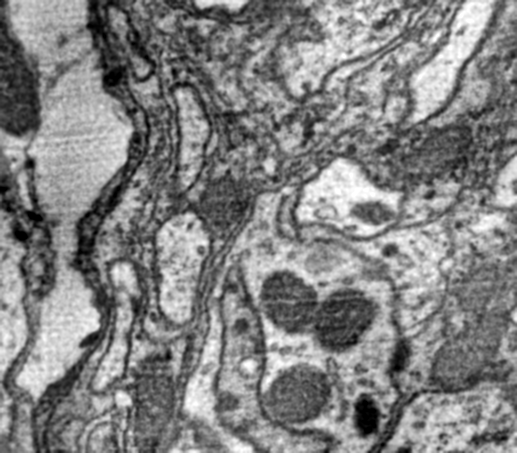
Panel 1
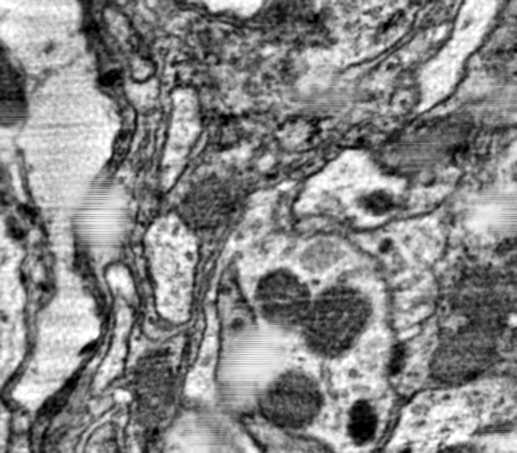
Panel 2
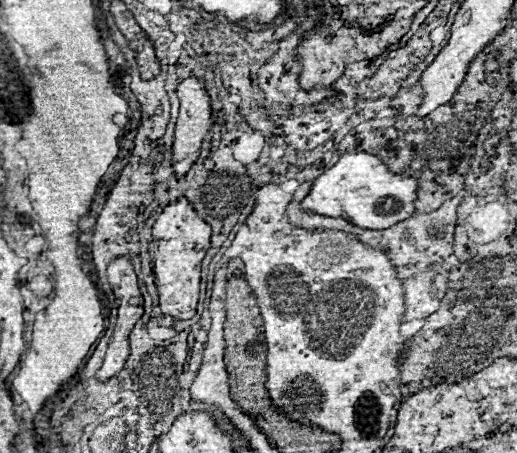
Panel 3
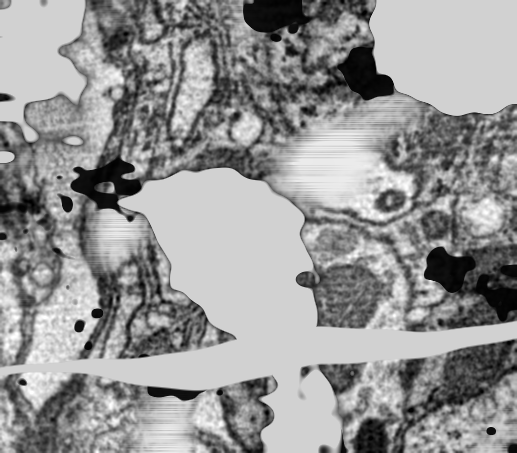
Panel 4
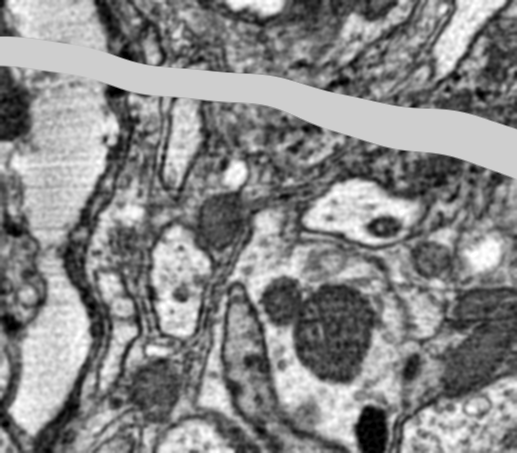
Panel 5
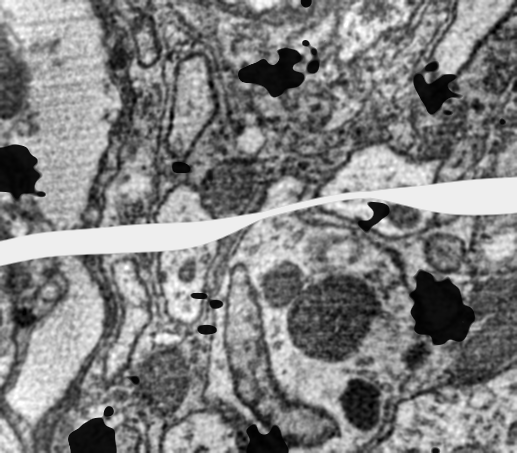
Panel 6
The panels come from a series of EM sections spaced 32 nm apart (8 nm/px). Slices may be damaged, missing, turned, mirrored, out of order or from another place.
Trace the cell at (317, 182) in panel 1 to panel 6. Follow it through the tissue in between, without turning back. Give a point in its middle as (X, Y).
(377, 183)

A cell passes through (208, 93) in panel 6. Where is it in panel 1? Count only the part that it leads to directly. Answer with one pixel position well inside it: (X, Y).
(193, 126)

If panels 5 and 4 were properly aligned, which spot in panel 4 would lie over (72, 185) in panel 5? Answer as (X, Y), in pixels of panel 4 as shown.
(82, 150)

